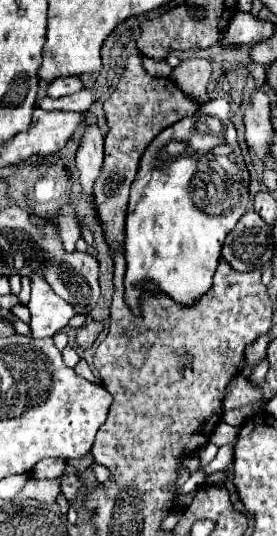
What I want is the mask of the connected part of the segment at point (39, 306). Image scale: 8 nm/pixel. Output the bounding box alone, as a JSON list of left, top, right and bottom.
[28,275,78,339]

